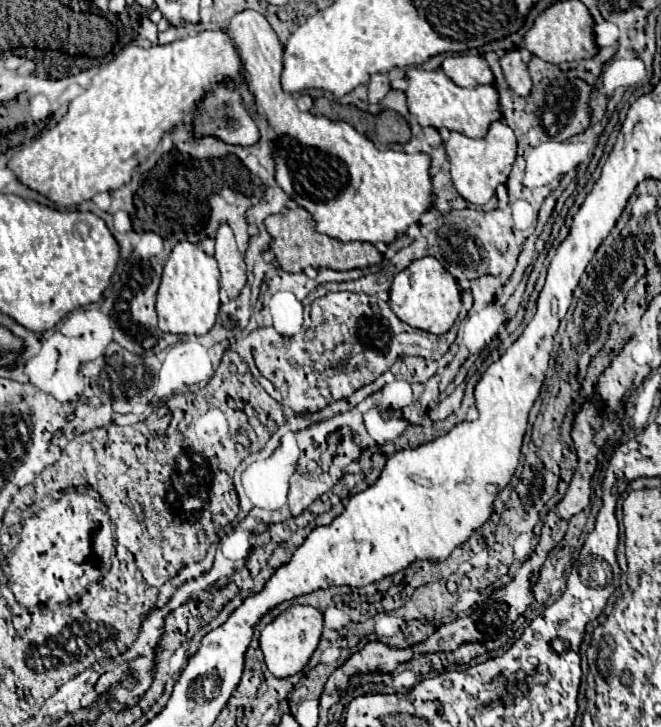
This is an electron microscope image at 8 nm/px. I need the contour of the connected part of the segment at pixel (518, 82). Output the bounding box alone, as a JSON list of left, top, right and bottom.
[499,49,531,95]

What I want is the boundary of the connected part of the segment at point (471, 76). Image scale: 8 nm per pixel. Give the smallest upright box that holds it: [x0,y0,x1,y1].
[441,53,493,87]

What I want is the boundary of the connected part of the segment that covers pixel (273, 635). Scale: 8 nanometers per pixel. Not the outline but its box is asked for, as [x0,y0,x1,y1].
[259,605,323,677]

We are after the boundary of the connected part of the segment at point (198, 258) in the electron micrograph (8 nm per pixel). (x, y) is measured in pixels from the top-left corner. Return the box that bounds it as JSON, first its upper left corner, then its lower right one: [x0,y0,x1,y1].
[157,241,219,335]

